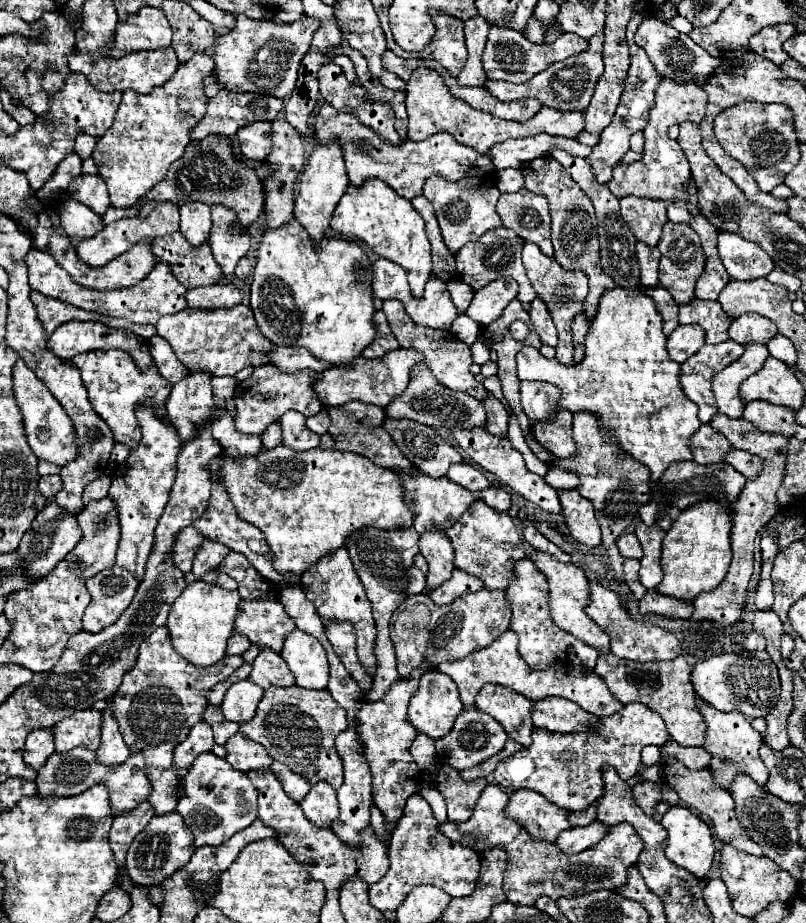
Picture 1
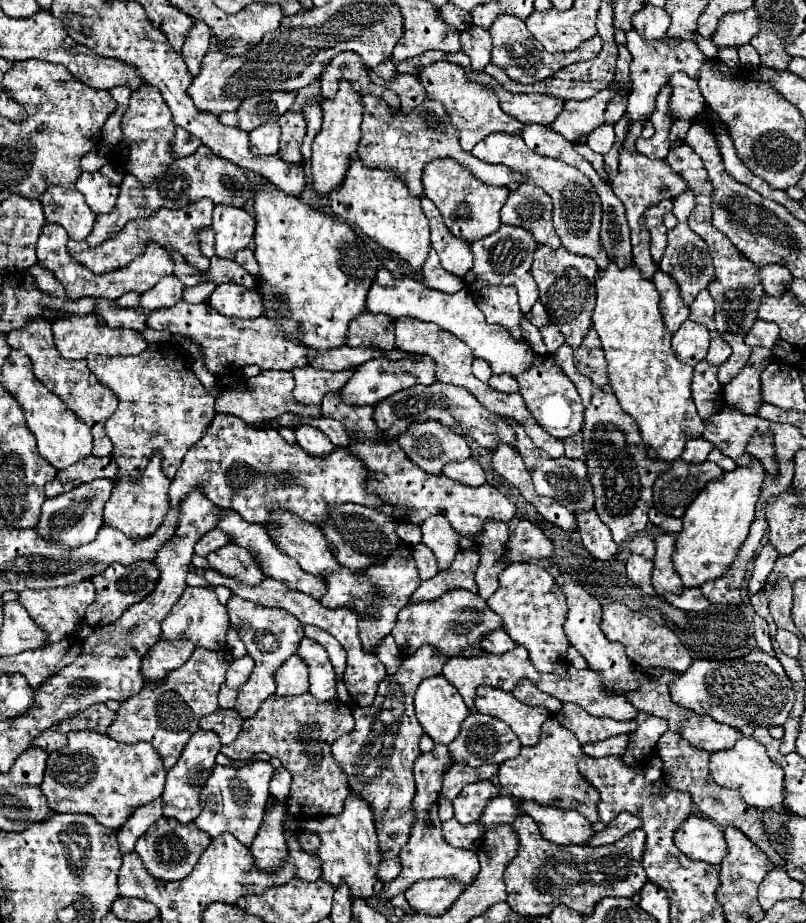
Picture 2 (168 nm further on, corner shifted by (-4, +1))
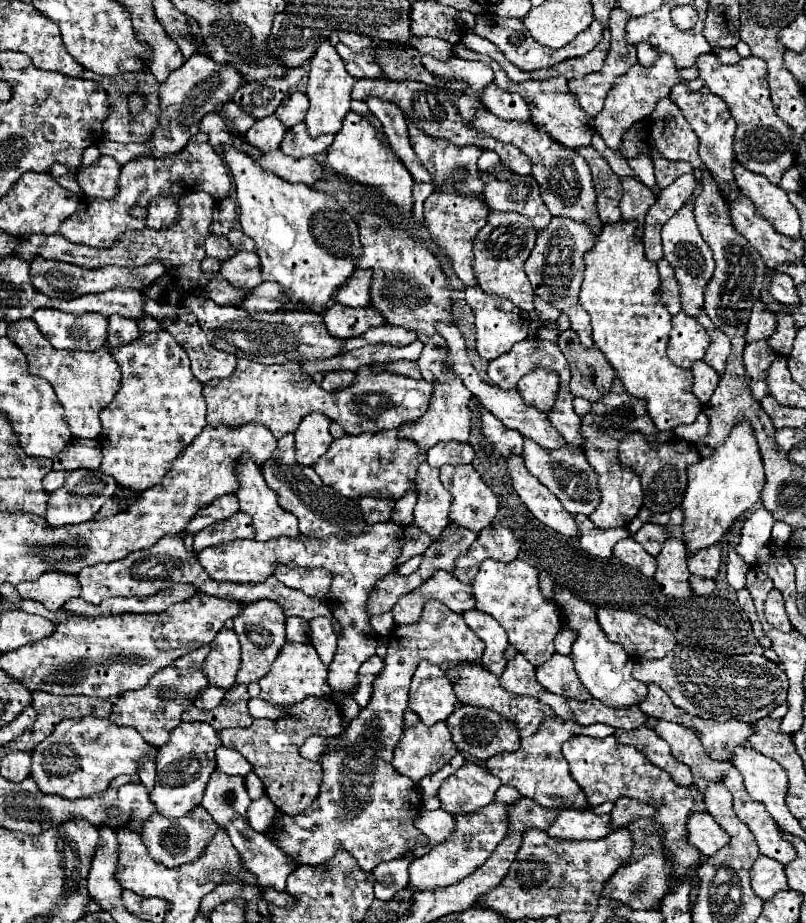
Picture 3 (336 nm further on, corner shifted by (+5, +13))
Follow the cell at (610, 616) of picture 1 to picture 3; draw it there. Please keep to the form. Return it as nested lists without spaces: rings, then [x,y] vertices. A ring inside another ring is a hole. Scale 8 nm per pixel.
[[[606,605],[606,607],[600,607],[596,611],[596,615],[598,615],[598,623],[604,629],[606,637],[614,643],[620,643],[624,647],[624,651],[628,651],[628,655],[632,655],[632,659],[660,659],[676,647],[676,637],[668,629],[664,629],[656,621],[652,621],[640,613],[632,613],[626,609]]]

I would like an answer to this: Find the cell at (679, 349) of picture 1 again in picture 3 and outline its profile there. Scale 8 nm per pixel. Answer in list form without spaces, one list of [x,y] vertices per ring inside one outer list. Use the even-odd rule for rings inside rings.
[[[680,311],[672,317],[672,331],[668,341],[668,357],[684,369],[690,369],[694,361],[702,359],[708,349],[708,335],[704,327],[690,315]]]

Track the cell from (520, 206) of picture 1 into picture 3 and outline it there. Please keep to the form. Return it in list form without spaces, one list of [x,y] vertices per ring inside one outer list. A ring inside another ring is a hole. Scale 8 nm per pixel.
[[[484,171],[482,179],[486,183],[484,199],[486,199],[486,205],[490,209],[514,211],[520,215],[528,215],[528,217],[532,217],[536,231],[542,231],[550,223],[552,215],[546,209],[542,197],[540,197],[538,183],[534,181],[532,175],[522,177],[522,175],[514,173],[510,181],[500,183],[494,179],[492,173]]]

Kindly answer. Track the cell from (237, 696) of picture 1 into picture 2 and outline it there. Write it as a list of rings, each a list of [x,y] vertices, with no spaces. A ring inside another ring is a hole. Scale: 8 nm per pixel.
[[[237,595],[229,599],[227,613],[229,613],[231,625],[239,631],[239,637],[245,643],[247,653],[255,661],[255,669],[253,669],[249,681],[241,687],[237,703],[235,703],[235,711],[243,719],[247,719],[247,717],[255,715],[255,711],[261,707],[261,703],[267,697],[271,697],[275,693],[275,671],[297,651],[297,645],[303,639],[303,625],[297,623],[297,619],[293,619],[293,615],[289,615],[289,611],[285,611],[285,609],[261,607],[257,603],[243,601]]]

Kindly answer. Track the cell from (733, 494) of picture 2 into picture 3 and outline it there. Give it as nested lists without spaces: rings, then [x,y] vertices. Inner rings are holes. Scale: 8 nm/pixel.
[[[740,421],[728,439],[716,447],[710,457],[704,457],[700,463],[688,467],[688,487],[682,499],[684,513],[684,543],[688,555],[718,543],[736,519],[748,511],[760,499],[760,487],[764,483],[764,465],[758,451],[756,437],[748,421]]]

